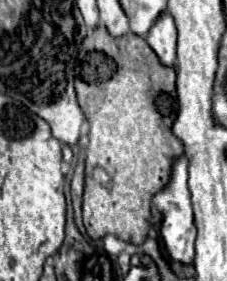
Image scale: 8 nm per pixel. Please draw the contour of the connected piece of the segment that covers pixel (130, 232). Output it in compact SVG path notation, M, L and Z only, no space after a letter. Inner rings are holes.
M99 24L99 28L95 30L95 34L91 34L91 36L85 38L83 48L85 48L85 50L97 48L97 44L101 44L101 52L103 52L103 54L107 54L109 58L115 60L117 70L115 70L115 74L113 74L109 80L101 82L101 84L75 84L75 86L77 86L77 98L79 98L79 104L81 104L81 110L85 112L87 120L89 120L89 144L87 144L87 158L85 158L83 222L85 222L87 234L89 234L91 238L95 238L95 240L97 240L97 238L103 238L105 234L115 234L117 238L121 238L121 240L125 240L125 242L133 242L135 246L141 246L141 244L145 242L145 238L147 238L149 228L151 228L151 222L149 222L149 220L151 220L151 200L153 200L153 196L155 196L157 192L161 192L161 190L169 184L169 180L171 180L171 168L173 168L175 156L179 158L179 156L183 154L183 144L181 144L181 140L175 142L175 138L173 138L173 134L171 134L171 124L173 124L173 120L177 118L175 72L165 72L167 68L159 62L159 58L157 58L155 52L149 48L149 44L147 44L141 36L137 36L137 34L125 34L123 38L113 38L113 36L109 36L109 34L103 30L103 24Z

